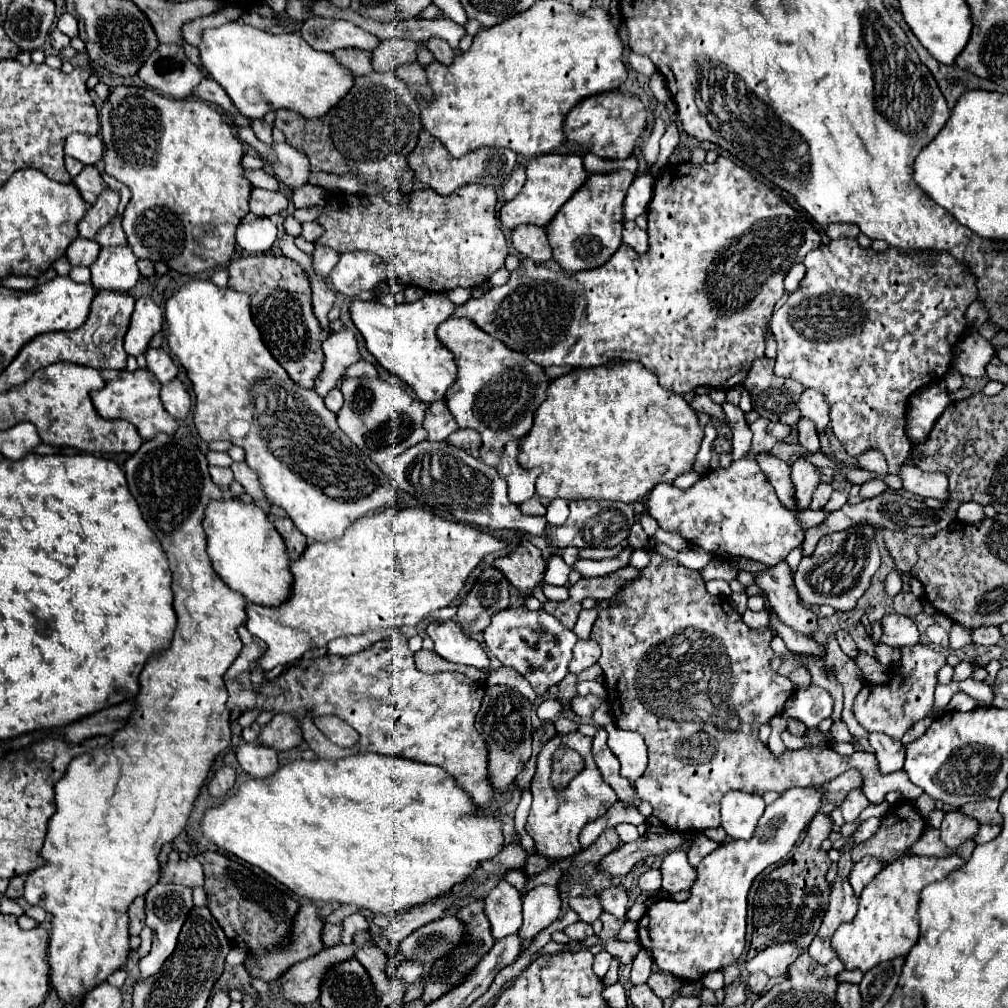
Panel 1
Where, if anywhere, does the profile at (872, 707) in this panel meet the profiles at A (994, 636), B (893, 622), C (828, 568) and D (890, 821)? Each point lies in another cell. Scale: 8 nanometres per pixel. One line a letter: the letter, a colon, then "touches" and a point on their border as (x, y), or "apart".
A: apart
B: touches (910, 645)
C: apart
D: apart

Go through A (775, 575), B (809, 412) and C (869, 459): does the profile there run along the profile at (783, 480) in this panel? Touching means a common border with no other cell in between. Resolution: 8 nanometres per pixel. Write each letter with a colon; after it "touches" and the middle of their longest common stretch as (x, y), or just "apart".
A: apart
B: apart
C: apart

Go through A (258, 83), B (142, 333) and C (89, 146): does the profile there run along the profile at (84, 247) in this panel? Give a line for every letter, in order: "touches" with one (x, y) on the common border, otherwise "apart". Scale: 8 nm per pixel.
A: apart
B: apart
C: apart

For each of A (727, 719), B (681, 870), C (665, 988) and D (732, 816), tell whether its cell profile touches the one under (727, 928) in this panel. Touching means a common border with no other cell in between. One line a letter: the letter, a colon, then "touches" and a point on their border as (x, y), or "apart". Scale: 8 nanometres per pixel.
A: touches (800, 786)
B: touches (695, 879)
C: touches (670, 973)
D: touches (753, 831)

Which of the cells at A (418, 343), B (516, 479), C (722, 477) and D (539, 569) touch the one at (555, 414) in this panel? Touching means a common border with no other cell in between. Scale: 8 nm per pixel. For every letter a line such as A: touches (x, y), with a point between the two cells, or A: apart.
A: apart
B: touches (528, 469)
C: touches (658, 484)
D: apart

